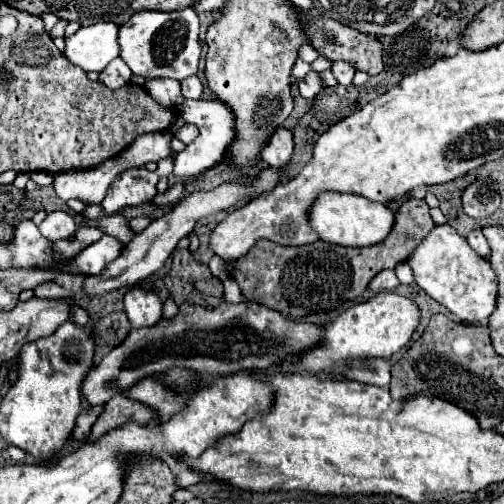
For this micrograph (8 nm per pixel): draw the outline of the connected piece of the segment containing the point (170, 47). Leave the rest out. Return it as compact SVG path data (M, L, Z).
M192 8L176 12L136 12L118 32L120 58L132 74L144 78L174 78L178 82L198 74L202 46L198 40L198 16Z

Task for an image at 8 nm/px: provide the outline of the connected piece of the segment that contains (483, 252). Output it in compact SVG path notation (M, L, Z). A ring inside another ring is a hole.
M478 228L478 230L472 230L470 234L468 234L468 242L470 242L470 246L476 250L476 254L480 254L480 256L490 256L490 246L488 246L488 240L486 240L486 236L482 234L482 230Z

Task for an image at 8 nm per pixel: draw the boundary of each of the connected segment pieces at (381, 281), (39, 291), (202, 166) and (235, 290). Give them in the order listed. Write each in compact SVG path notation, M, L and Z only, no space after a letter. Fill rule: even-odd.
M384 270L384 272L380 272L380 274L376 274L376 276L372 278L370 290L376 292L376 294L378 294L378 292L394 292L398 284L400 284L400 282L398 282L394 270Z
M52 281L39 284L33 289L33 292L36 297L45 299L66 298L67 296L71 297L69 291Z
M216 98L214 100L184 100L180 116L184 118L184 122L192 122L200 128L200 136L192 144L188 144L184 152L178 152L174 158L172 176L178 180L188 180L194 176L202 176L216 164L224 162L232 142L236 140L236 116L226 102L220 102Z
M228 279L222 282L223 285L223 298L227 303L242 303L244 297L241 294L240 288L234 279Z

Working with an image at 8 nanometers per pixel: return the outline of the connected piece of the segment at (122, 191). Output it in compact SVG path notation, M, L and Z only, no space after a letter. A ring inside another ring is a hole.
M158 162L154 172L146 168L124 170L110 186L104 198L104 212L112 214L124 206L136 206L150 200L156 194L156 184L164 174L170 174L172 162Z

